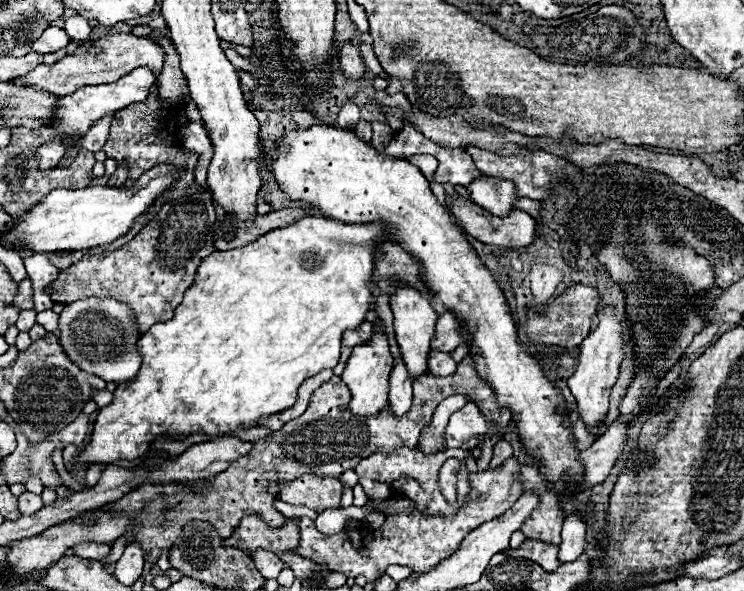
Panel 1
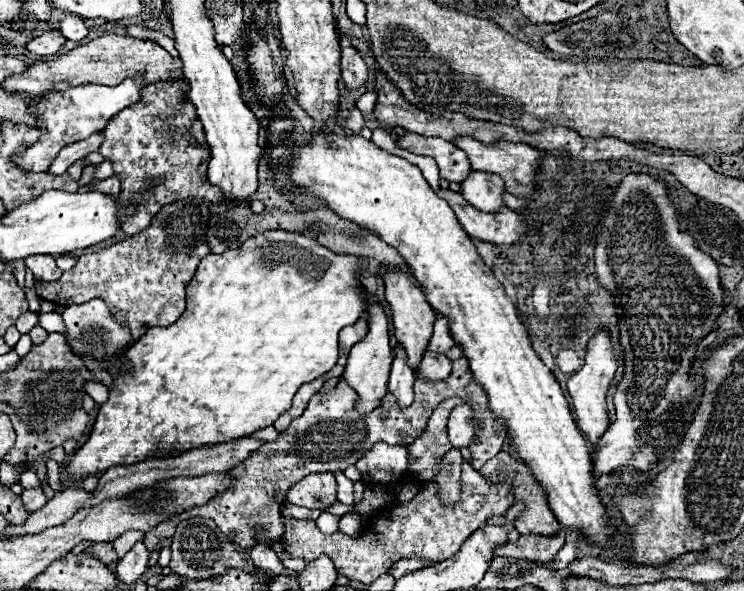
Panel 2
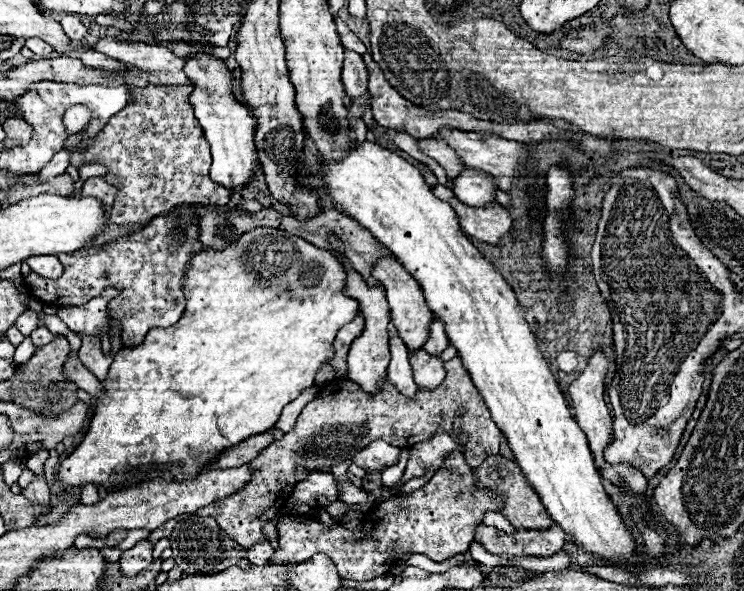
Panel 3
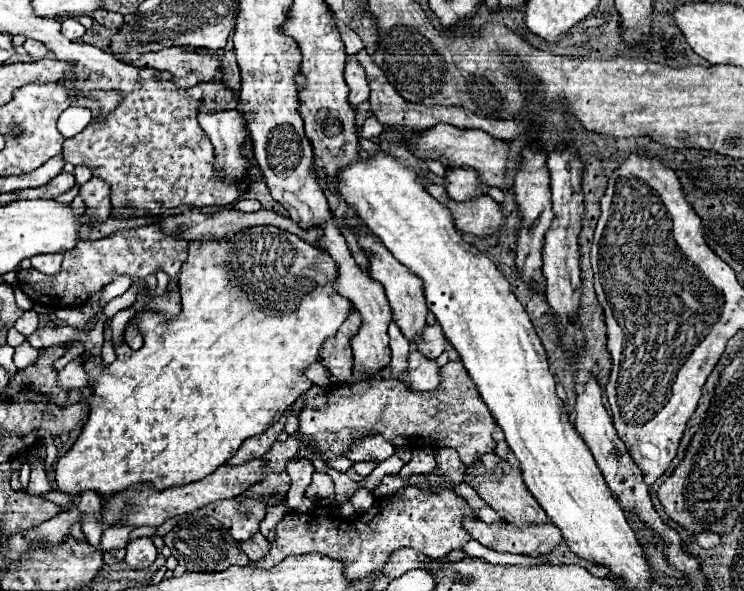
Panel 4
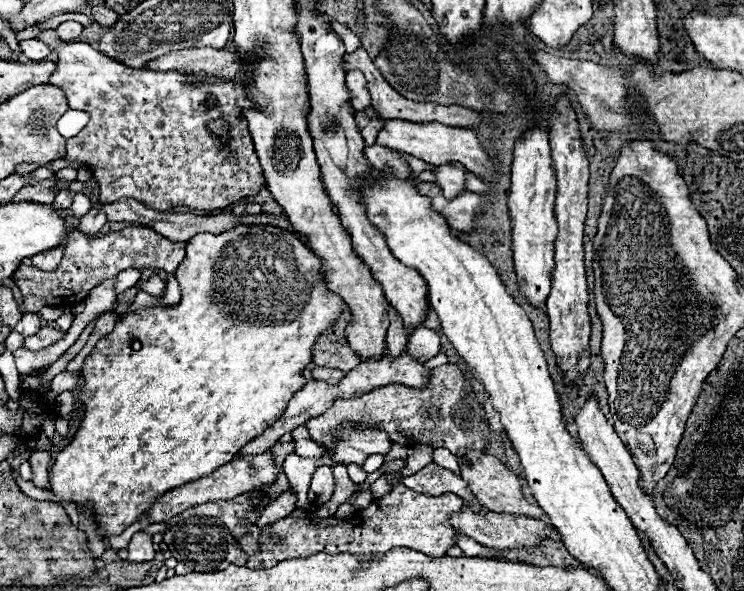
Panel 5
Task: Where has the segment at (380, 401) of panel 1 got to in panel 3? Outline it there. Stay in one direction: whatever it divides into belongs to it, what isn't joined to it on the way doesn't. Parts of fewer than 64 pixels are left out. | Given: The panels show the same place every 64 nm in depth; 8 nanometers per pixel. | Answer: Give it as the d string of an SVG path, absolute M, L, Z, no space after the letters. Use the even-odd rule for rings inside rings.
M330 236L330 244L332 244L332 252L342 260L342 264L346 264L346 296L354 296L354 300L358 300L360 304L360 312L364 314L366 320L366 328L362 330L362 336L358 336L358 340L354 340L352 348L350 348L350 356L348 356L348 376L352 382L356 382L364 392L374 394L378 390L378 384L384 382L386 378L386 370L390 364L390 348L388 348L388 324L390 324L390 308L388 302L384 298L384 288L380 284L368 286L366 280L348 264L344 252L342 252L342 240L338 236Z

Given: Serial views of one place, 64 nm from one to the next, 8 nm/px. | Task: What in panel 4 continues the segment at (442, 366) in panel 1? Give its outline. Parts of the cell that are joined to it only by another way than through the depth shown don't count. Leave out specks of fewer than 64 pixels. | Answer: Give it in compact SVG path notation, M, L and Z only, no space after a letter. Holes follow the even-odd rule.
M412 352L408 356L408 380L410 380L412 390L418 390L418 392L434 390L440 382L438 372L440 372L440 368L436 366L434 360L424 358L418 352Z

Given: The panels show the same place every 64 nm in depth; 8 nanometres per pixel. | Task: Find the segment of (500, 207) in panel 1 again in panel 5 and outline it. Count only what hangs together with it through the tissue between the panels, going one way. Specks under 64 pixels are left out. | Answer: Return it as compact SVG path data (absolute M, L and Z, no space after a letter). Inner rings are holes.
M442 164L432 170L434 184L442 190L446 198L454 198L464 192L464 168L460 164Z

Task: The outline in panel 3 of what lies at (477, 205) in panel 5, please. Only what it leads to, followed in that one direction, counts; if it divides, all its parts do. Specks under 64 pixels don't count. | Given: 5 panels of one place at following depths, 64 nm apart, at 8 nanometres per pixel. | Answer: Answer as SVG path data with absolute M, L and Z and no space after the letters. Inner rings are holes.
M436 184L432 188L432 192L434 192L436 198L440 198L444 202L450 202L454 212L458 214L460 228L468 236L474 236L482 242L488 242L488 244L500 242L500 238L504 234L508 234L508 230L512 226L508 210L500 204L486 204L486 206L480 206L480 208L466 206L452 194L450 188L446 188L442 184Z

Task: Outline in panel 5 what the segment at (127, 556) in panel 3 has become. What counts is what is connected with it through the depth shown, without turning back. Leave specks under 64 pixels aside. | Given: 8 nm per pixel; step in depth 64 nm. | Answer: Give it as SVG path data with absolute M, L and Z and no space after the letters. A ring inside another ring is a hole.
M136 532L128 544L130 562L150 562L154 560L156 550L152 548L152 536L146 532Z

